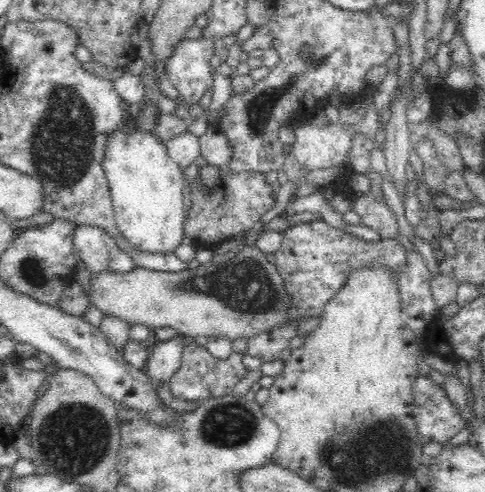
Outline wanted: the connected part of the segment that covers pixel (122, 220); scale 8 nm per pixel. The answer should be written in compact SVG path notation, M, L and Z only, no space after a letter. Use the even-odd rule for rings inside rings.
M130 116L106 138L102 169L116 226L132 246L146 252L173 252L184 236L183 170L170 158L166 145L152 132L133 126Z

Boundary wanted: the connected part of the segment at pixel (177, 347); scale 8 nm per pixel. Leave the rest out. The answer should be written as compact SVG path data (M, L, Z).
M177 335L166 341L151 342L149 344L150 356L148 370L145 374L157 387L167 384L174 374L180 369L184 354L183 337Z

